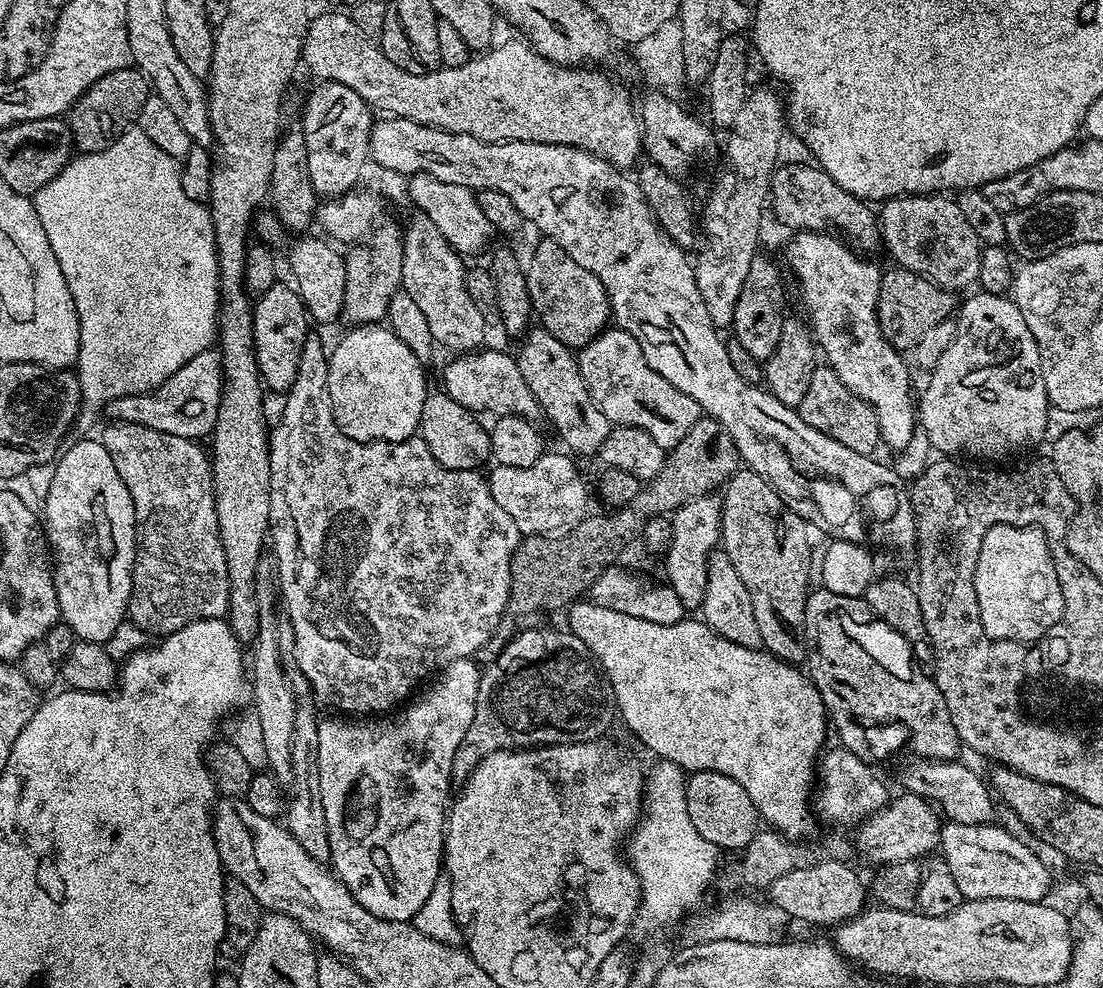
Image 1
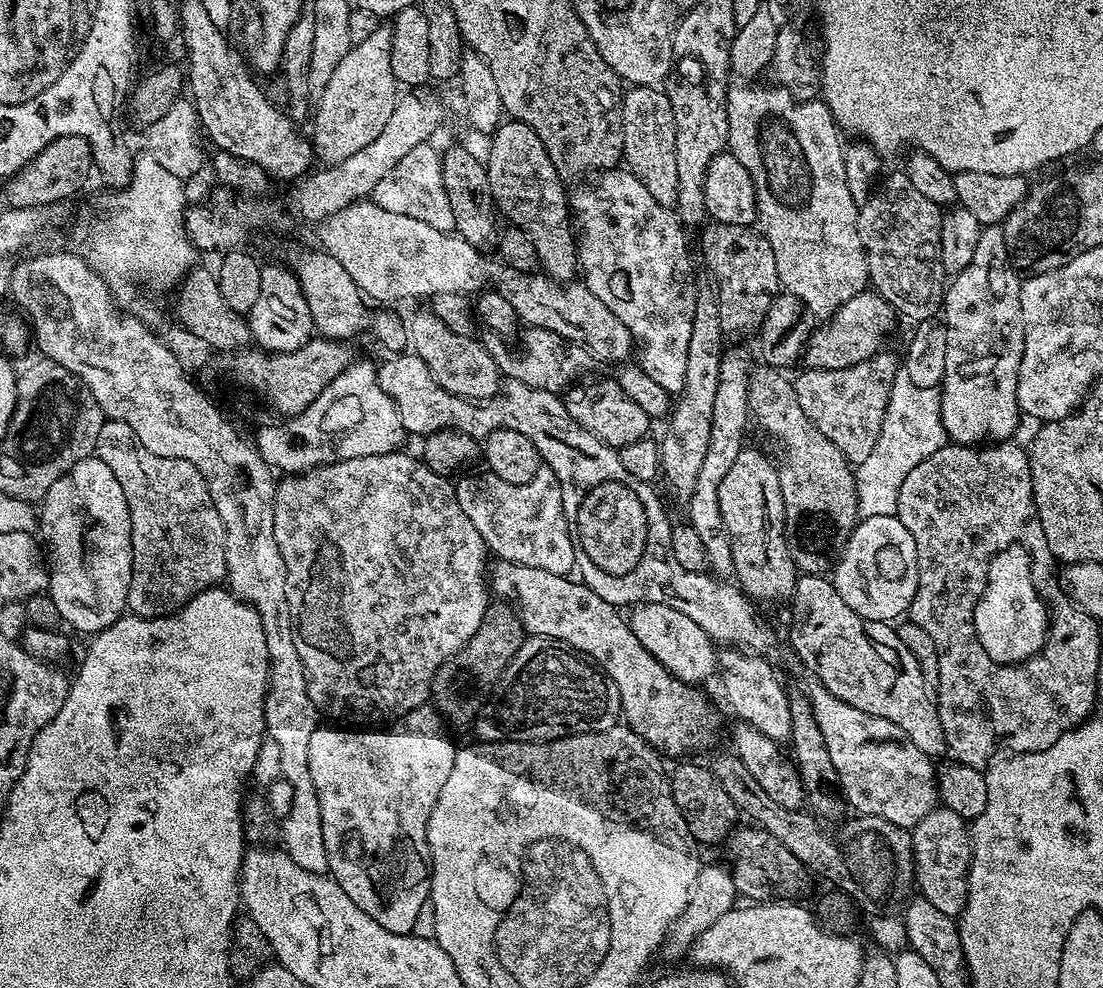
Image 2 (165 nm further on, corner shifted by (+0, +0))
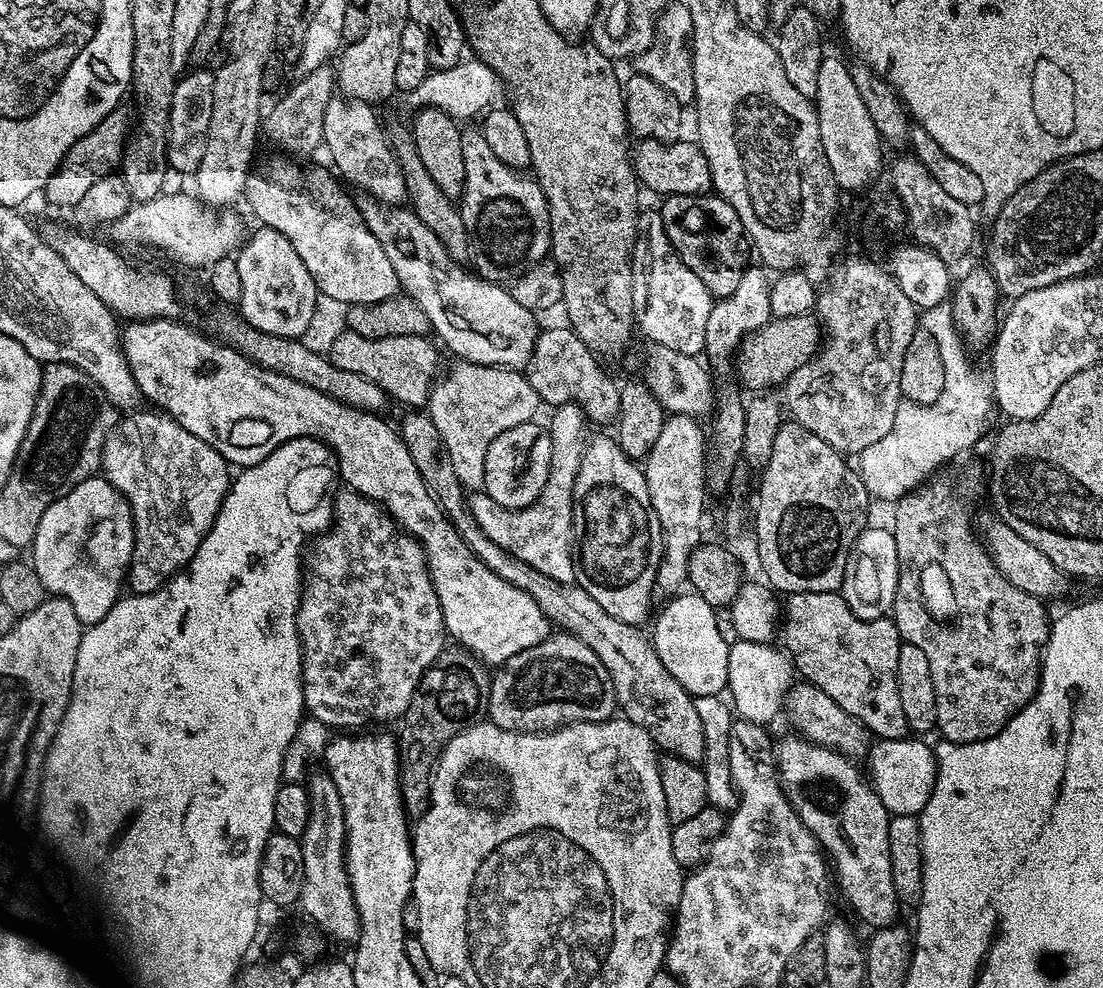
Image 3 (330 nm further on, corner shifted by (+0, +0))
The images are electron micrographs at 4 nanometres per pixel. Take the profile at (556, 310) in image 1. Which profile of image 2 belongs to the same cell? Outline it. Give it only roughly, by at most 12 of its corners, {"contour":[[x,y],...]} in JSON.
{"contour":[[520,120],[491,133],[499,215],[534,242],[539,271],[578,272],[570,196]]}

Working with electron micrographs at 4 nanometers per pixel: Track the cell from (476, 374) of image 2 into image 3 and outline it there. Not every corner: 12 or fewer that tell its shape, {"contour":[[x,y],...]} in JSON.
{"contour":[[457,359],[429,393],[454,474],[481,489],[490,442],[531,423],[527,375]]}

